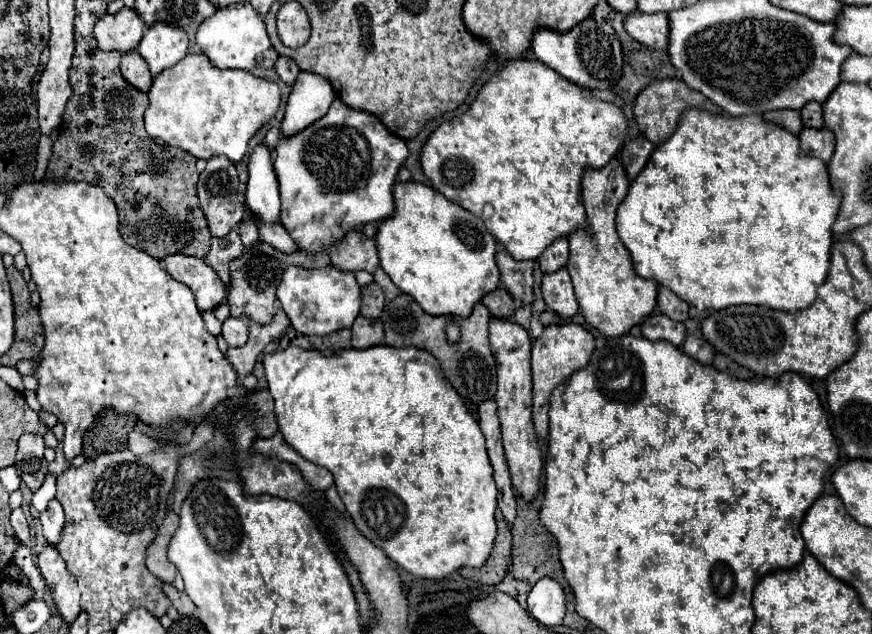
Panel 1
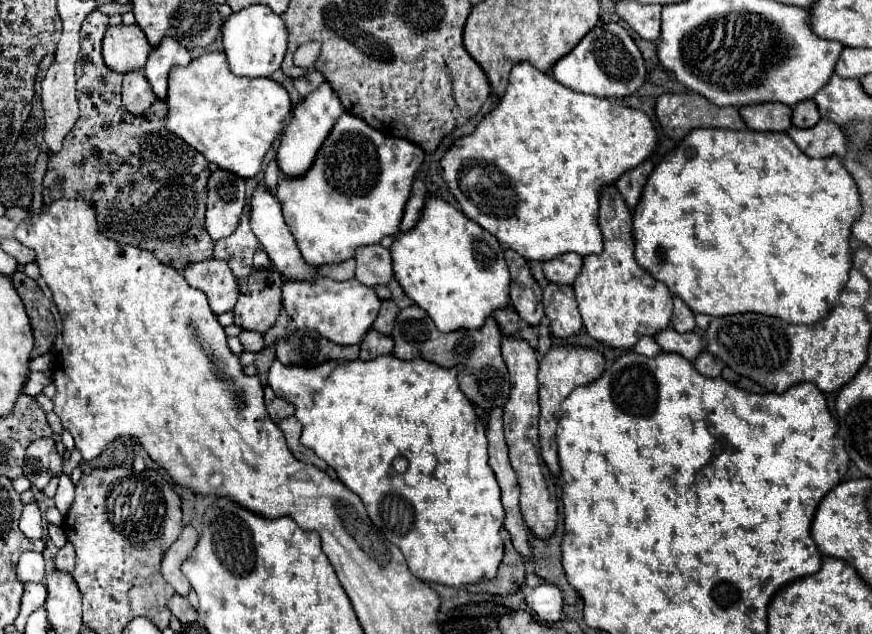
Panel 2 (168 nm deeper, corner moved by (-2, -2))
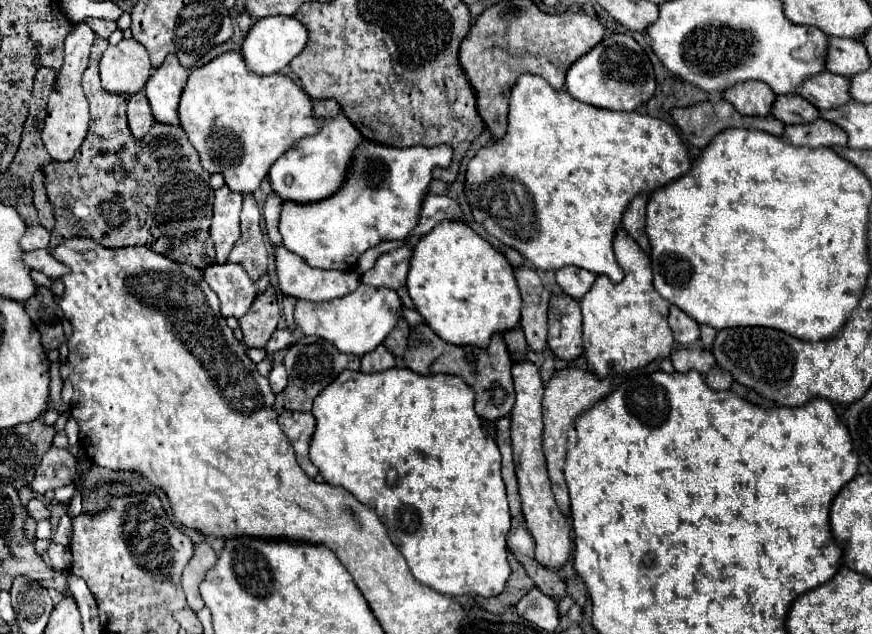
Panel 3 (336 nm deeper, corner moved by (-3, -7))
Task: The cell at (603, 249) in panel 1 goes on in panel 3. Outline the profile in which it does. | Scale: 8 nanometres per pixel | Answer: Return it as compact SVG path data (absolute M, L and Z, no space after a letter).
M619 230L613 242L619 266L625 272L623 282L613 284L607 276L597 276L595 286L581 300L583 310L583 348L585 358L595 376L605 378L607 374L627 374L643 368L657 358L669 358L675 340L667 324L669 302L659 296L653 288L653 274L649 256L641 252L639 244Z

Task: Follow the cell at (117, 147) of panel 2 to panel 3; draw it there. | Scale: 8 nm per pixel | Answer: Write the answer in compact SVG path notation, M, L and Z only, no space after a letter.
M95 38L91 48L91 62L83 74L83 90L91 106L89 132L83 146L69 162L51 162L41 168L45 176L45 188L55 212L55 230L51 232L51 250L67 238L91 238L105 248L147 246L175 262L191 262L197 268L207 268L215 262L213 240L209 238L209 226L213 216L213 190L209 186L209 172L203 170L195 148L187 140L179 126L165 126L155 122L149 134L137 142L127 126L127 98L113 96L103 90L99 80L99 60L109 42Z

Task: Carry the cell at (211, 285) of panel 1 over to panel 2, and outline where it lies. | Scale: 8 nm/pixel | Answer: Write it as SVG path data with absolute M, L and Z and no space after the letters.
M208 259L202 263L190 263L190 267L186 267L182 273L190 287L206 293L214 315L234 309L238 299L238 281L232 275L228 263Z

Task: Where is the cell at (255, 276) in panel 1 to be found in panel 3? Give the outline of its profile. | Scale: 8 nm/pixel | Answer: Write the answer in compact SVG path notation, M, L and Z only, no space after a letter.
M269 286L267 292L259 294L255 304L249 308L249 312L239 320L245 346L263 348L269 342L271 334L275 332L279 318L281 318L281 310L275 298L275 290Z

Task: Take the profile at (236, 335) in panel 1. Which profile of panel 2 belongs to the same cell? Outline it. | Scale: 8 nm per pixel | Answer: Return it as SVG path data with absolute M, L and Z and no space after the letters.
M242 331L238 335L242 347L246 351L260 351L262 349L262 335L260 333L254 333L254 331Z

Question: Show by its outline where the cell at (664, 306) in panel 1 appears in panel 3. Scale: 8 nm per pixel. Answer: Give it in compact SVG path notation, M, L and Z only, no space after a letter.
M677 306L669 308L669 326L679 346L689 346L699 340L699 324L687 314L683 314Z

